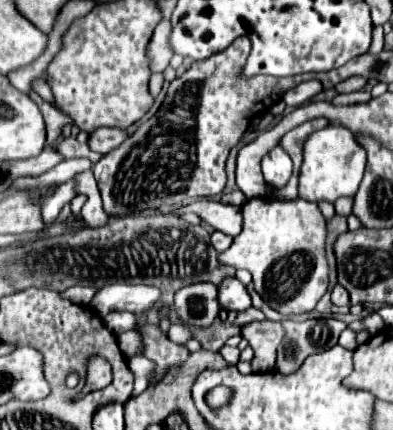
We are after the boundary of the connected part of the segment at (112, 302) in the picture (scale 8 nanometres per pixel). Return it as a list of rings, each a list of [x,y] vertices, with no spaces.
[[[108,284],[98,290],[98,294],[92,298],[90,308],[104,318],[108,312],[146,312],[160,302],[160,290],[146,286],[146,284]]]

